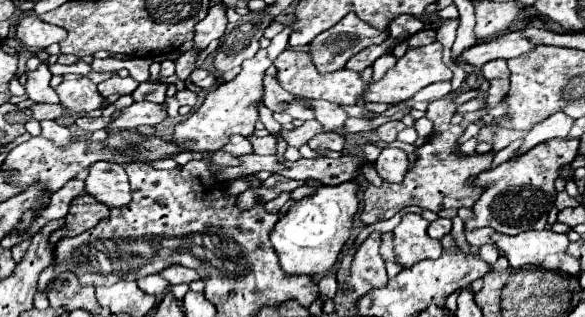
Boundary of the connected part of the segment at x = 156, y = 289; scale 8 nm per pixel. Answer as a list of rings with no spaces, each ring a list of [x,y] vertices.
[[[148,275],[148,277],[142,277],[142,279],[138,279],[136,283],[138,283],[138,287],[140,287],[144,293],[156,295],[156,297],[162,295],[162,293],[168,289],[168,281],[162,279],[160,275]]]

